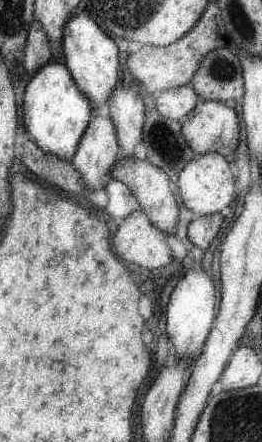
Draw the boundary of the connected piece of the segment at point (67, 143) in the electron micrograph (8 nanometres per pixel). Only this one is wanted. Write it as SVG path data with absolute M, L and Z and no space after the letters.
M51 60L44 67L40 67L32 75L25 89L24 103L22 109L25 109L25 119L23 125L28 129L27 135L37 147L46 153L56 155L58 159L70 160L77 152L77 147L81 143L82 136L88 131L89 121L93 119L94 103L90 97L77 85L76 79L69 71L63 60Z

